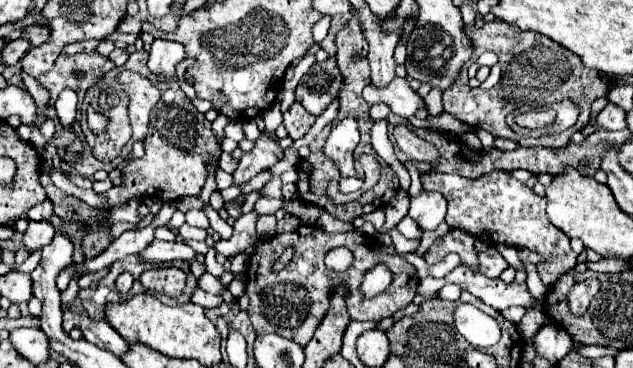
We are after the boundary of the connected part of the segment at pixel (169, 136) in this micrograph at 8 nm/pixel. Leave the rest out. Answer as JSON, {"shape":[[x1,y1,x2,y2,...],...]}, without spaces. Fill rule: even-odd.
{"shape":[[157,76,155,86,161,90,161,98,151,112,149,134,145,138,145,156,137,162,131,162,121,172,123,184,111,188,105,194,95,194,93,190,83,190,75,186,59,168,51,168,45,160,41,160,41,172,51,178,59,190,73,194,87,202,93,208,113,208,115,202,127,202,131,198,157,198,165,202,173,202,185,196,197,196,207,178,207,162,217,162,221,148,211,132,211,122,205,120,201,112,195,110,191,100,179,88,177,78]]}

